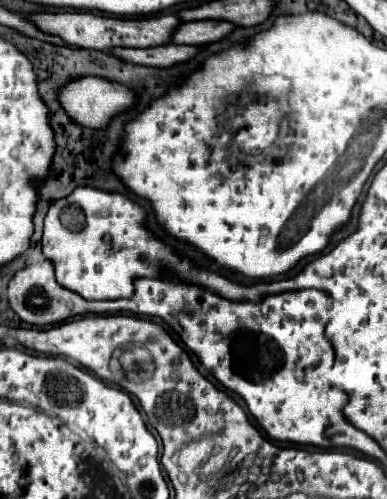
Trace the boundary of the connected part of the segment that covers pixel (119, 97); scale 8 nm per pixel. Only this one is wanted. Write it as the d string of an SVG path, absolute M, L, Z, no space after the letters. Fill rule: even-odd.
M82 77L82 79L70 81L68 85L62 87L58 97L60 97L62 107L64 107L64 111L68 113L70 119L74 119L76 123L80 123L84 127L92 127L92 129L106 127L108 121L116 113L120 113L124 109L130 109L136 101L136 95L128 87L124 87L120 83L100 79L100 77Z

